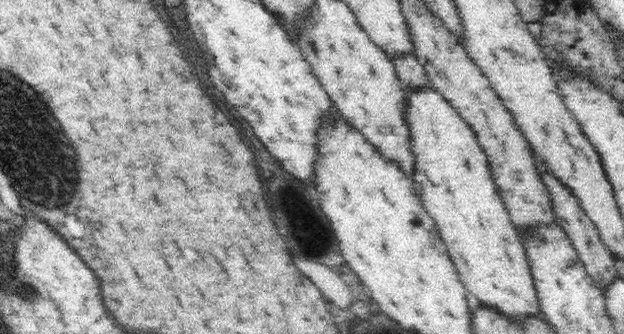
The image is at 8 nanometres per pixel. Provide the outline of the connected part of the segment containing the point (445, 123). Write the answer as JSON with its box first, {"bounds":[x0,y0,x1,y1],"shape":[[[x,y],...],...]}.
{"bounds":[400,82,538,318],"shape":[[[408,82],[400,98],[402,119],[410,139],[410,151],[414,154],[412,178],[418,185],[422,206],[432,217],[439,235],[446,244],[447,252],[455,264],[462,284],[484,304],[520,318],[538,312],[538,299],[533,278],[528,268],[523,245],[520,242],[517,225],[512,221],[509,209],[501,197],[499,186],[493,177],[488,155],[480,144],[476,131],[459,114],[450,101],[430,84]]]}

